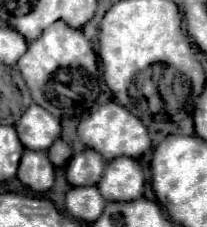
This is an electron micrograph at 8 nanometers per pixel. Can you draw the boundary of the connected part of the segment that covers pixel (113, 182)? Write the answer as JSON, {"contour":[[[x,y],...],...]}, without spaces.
{"contour":[[[116,157],[106,165],[106,173],[98,181],[98,189],[106,201],[140,199],[144,191],[144,175],[140,163],[130,157]]]}

